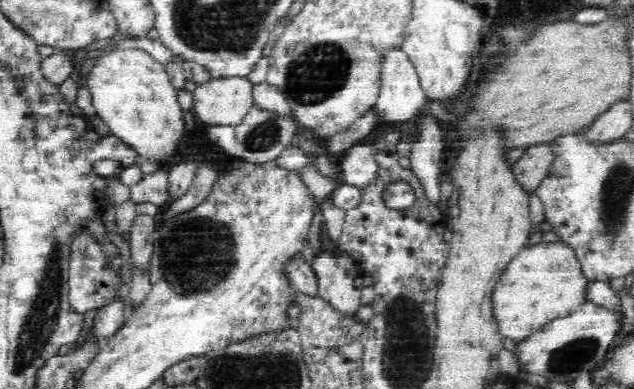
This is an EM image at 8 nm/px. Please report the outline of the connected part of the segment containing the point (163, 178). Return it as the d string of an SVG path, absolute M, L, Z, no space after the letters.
M162 164L153 173L144 174L136 185L130 187L128 202L136 205L149 201L161 208L166 203L167 168Z

